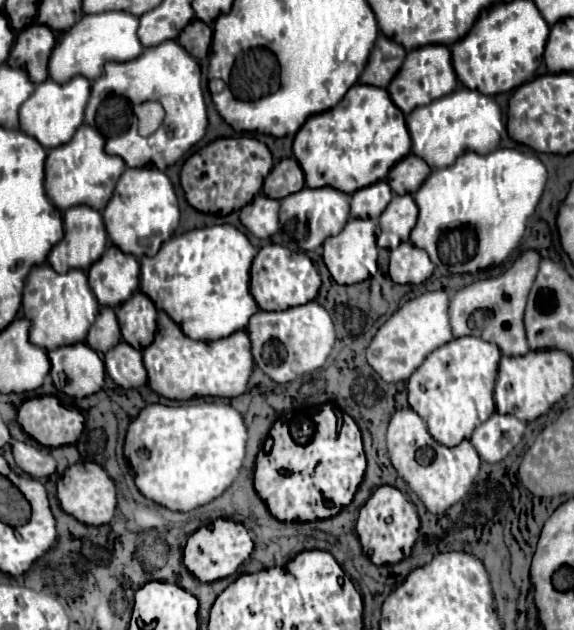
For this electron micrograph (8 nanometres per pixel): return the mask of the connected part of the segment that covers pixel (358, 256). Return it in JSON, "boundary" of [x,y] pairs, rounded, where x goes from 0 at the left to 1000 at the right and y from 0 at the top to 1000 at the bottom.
{"boundary":[[[610,346],[589,375],[564,384],[564,419],[571,422],[578,441],[589,451],[624,451],[659,430],[659,392],[655,386],[655,356],[648,349]]]}

